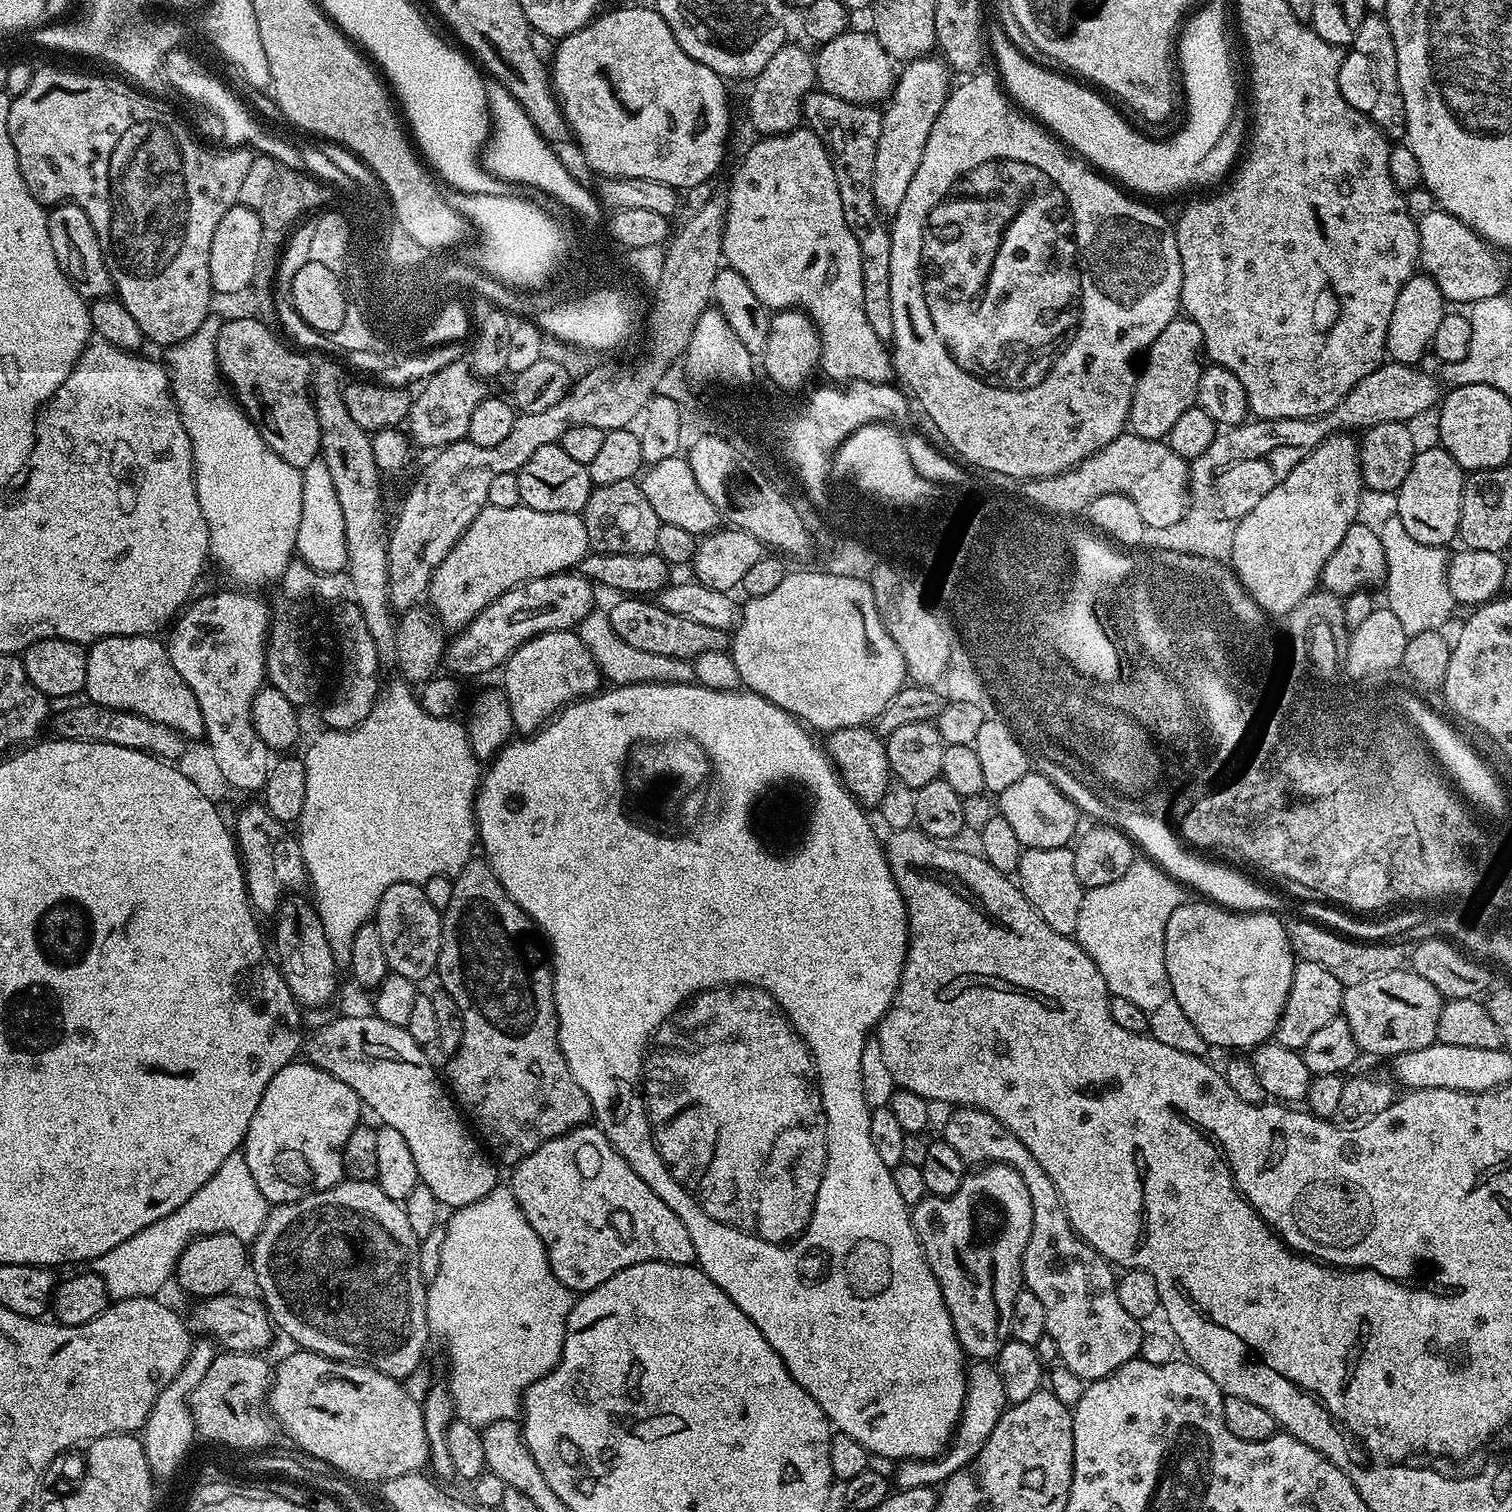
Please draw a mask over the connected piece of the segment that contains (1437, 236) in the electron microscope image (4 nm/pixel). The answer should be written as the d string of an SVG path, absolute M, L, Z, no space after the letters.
M1432 206L1429 212L1419 213L1416 229L1420 243L1419 267L1438 286L1438 290L1442 290L1445 301L1452 303L1453 300L1456 303L1453 305L1467 306L1482 298L1494 298L1505 291L1503 262L1496 260L1497 253L1492 245L1483 240L1469 224L1464 224L1449 212L1443 212L1439 206Z

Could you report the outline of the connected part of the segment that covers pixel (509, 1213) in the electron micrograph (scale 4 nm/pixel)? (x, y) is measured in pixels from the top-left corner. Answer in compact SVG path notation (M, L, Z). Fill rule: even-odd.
M497 1186L494 1190L490 1190L490 1194L486 1194L486 1198L478 1198L478 1202L470 1202L470 1206L457 1208L449 1216L452 1217L449 1218L448 1224L446 1220L446 1227L444 1228L442 1262L438 1266L438 1274L431 1277L430 1283L427 1285L426 1322L428 1323L429 1333L435 1339L437 1336L444 1343L445 1350L448 1351L448 1381L446 1381L446 1387L448 1393L452 1396L455 1419L470 1422L470 1426L482 1430L487 1424L493 1424L499 1420L516 1420L522 1412L524 1391L546 1374L553 1372L556 1365L560 1363L562 1346L566 1338L566 1322L574 1303L574 1293L566 1286L562 1286L562 1282L558 1282L558 1278L554 1278L546 1254L546 1246L542 1242L542 1238L538 1238L534 1226L530 1226L530 1222L526 1222L526 1214L522 1214L511 1187Z

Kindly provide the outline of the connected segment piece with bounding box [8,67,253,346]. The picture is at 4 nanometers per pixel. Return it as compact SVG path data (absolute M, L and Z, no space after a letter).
M39 68L32 73L32 81L27 90L12 100L8 115L10 142L18 154L18 166L22 170L22 178L30 190L30 194L39 204L55 206L71 202L86 210L86 218L90 218L90 226L94 226L94 234L102 246L102 254L106 266L112 275L112 286L115 295L130 310L134 322L142 330L145 341L153 340L156 344L171 346L193 336L209 319L214 293L210 282L210 241L214 239L214 230L218 226L222 214L238 203L238 190L252 161L253 153L247 147L224 146L221 152L212 148L203 148L188 133L188 128L172 112L167 112L159 99L137 90L131 83L123 79L107 80L102 76L87 76L84 72L63 72L60 68Z

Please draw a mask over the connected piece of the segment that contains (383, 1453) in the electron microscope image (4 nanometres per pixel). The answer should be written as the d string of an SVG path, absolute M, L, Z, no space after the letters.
M292 1350L292 1353L280 1365L275 1365L266 1404L274 1417L275 1423L278 1425L279 1431L283 1435L285 1432L302 1451L309 1452L314 1459L321 1460L322 1463L329 1464L332 1468L337 1468L335 1471L349 1481L377 1480L377 1482L383 1482L385 1480L393 1480L402 1474L421 1471L429 1463L428 1435L426 1434L426 1422L424 1421L424 1410L421 1401L410 1395L407 1387L401 1381L396 1380L392 1376L382 1374L378 1369L371 1368L368 1364L354 1364L350 1360L331 1360L325 1356L319 1356L317 1352Z

